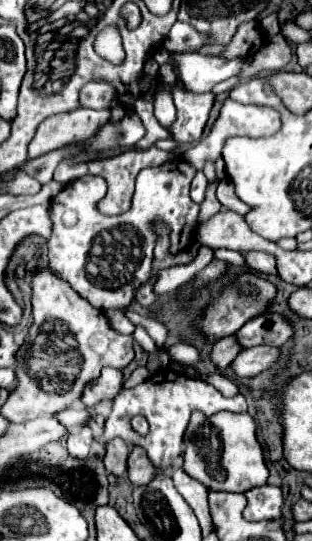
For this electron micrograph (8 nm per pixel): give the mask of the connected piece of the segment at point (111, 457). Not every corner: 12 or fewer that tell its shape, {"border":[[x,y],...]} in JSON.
{"border":[[121,439],[105,445],[103,465],[121,475],[127,469],[129,447]]}

